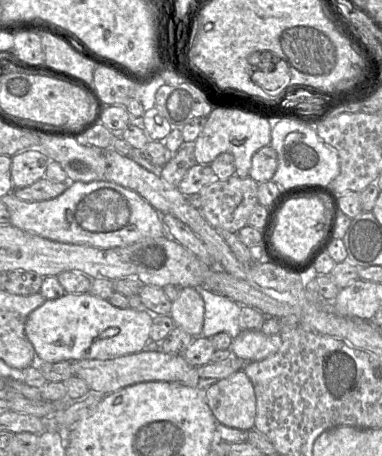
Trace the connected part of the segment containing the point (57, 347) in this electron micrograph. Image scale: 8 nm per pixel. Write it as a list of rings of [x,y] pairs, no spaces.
[[[89,292],[65,293],[60,298],[46,300],[29,314],[25,335],[34,347],[37,362],[107,360],[143,350],[150,340],[153,317],[148,311],[117,308]]]

